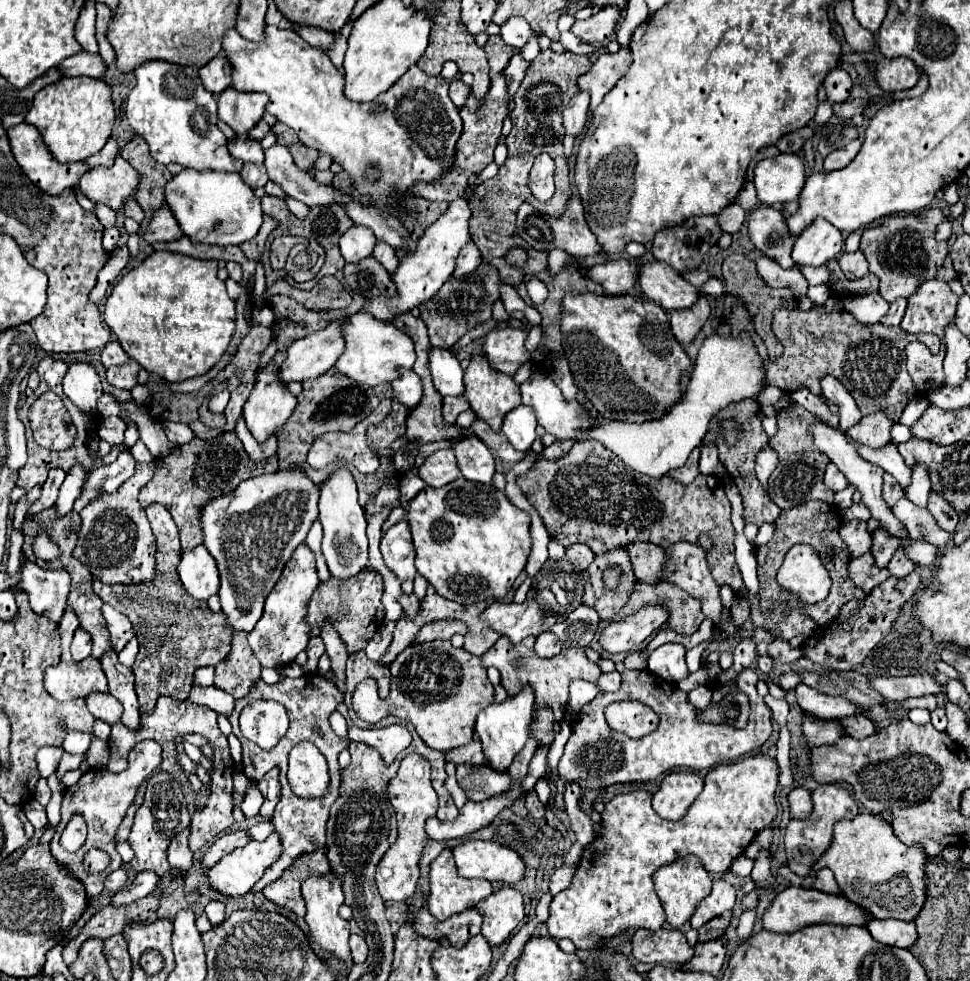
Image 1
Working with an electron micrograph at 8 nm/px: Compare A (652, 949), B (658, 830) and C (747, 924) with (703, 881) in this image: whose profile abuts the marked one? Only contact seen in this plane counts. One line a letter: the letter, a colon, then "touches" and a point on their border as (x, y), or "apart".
A: touches (673, 927)
B: touches (668, 863)
C: apart

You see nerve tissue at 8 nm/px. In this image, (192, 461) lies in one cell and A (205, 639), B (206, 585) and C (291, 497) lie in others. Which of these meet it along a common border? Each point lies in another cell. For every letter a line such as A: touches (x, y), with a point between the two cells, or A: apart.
A: touches (172, 519)
B: touches (192, 548)
C: touches (226, 494)

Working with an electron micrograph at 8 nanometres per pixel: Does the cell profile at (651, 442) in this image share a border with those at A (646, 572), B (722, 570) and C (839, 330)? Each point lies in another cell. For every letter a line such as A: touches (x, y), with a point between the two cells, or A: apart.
A: apart
B: touches (623, 461)
C: touches (765, 374)

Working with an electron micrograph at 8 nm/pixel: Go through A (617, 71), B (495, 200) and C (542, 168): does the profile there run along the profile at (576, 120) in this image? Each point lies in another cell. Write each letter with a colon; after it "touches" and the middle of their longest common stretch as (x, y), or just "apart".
A: touches (589, 97)
B: touches (562, 110)
C: apart

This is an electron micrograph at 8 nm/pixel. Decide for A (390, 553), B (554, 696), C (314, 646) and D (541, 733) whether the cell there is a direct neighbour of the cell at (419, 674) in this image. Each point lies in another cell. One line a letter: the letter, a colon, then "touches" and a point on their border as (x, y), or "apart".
A: apart
B: touches (482, 663)
C: apart
D: apart

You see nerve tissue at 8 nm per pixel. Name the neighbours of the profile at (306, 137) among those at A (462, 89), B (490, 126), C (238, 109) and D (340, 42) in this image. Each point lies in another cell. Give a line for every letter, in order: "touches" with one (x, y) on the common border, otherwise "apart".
A: touches (450, 97)
B: touches (452, 158)
C: touches (253, 91)
D: touches (330, 60)

